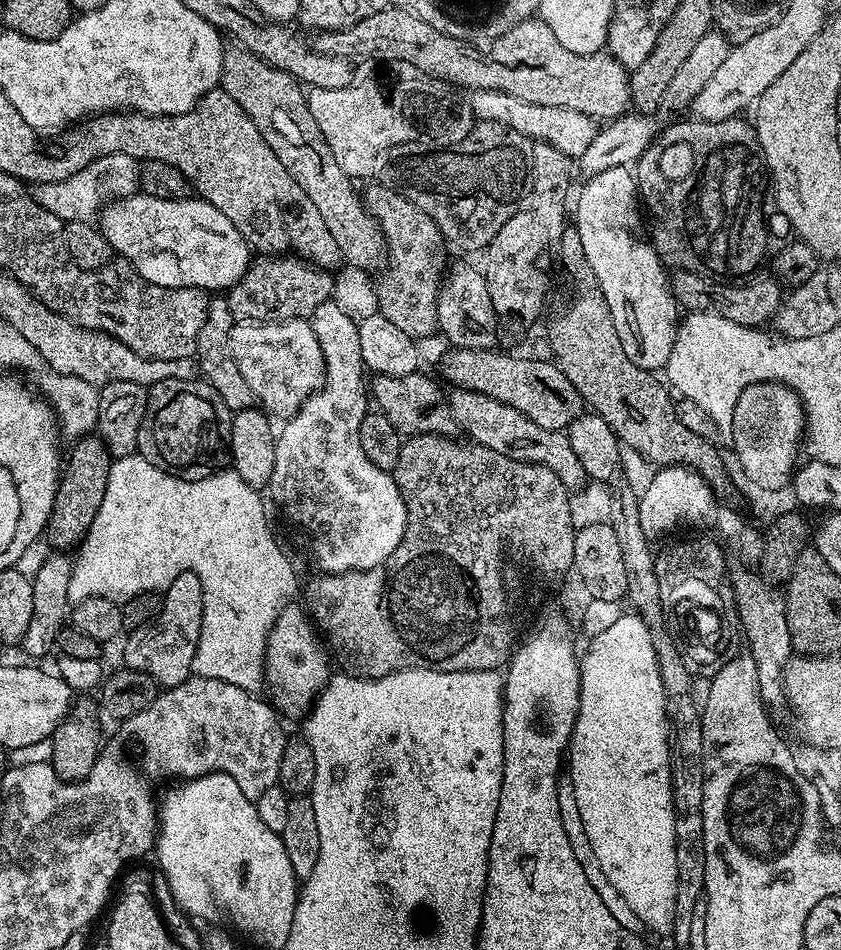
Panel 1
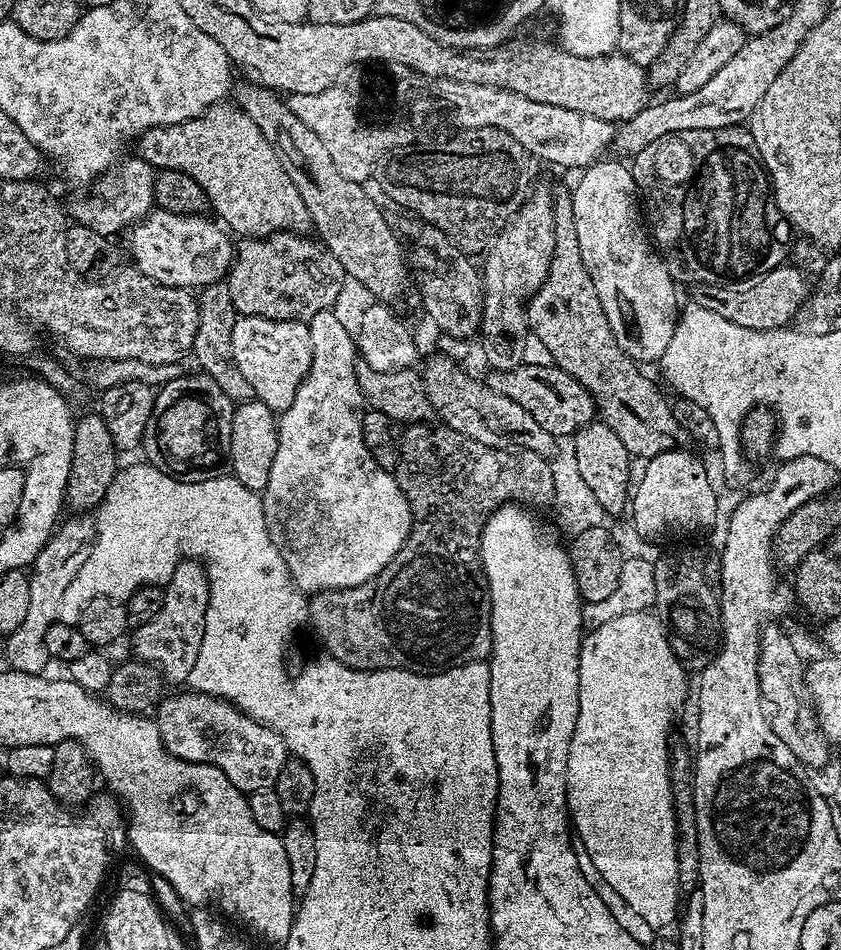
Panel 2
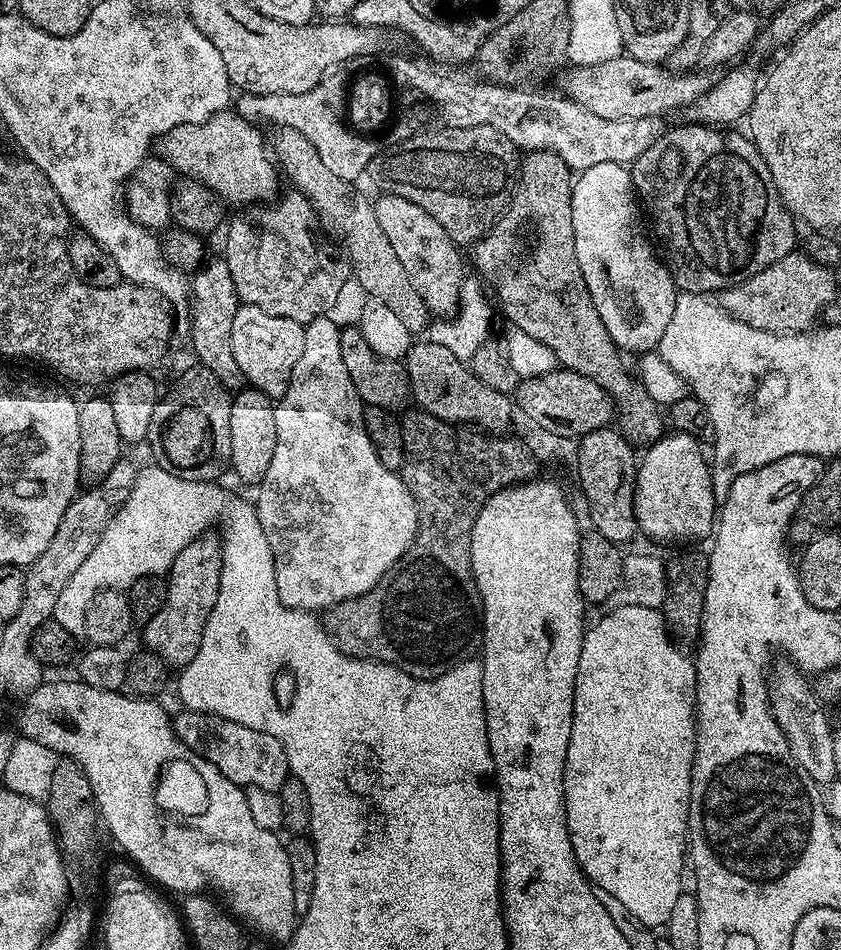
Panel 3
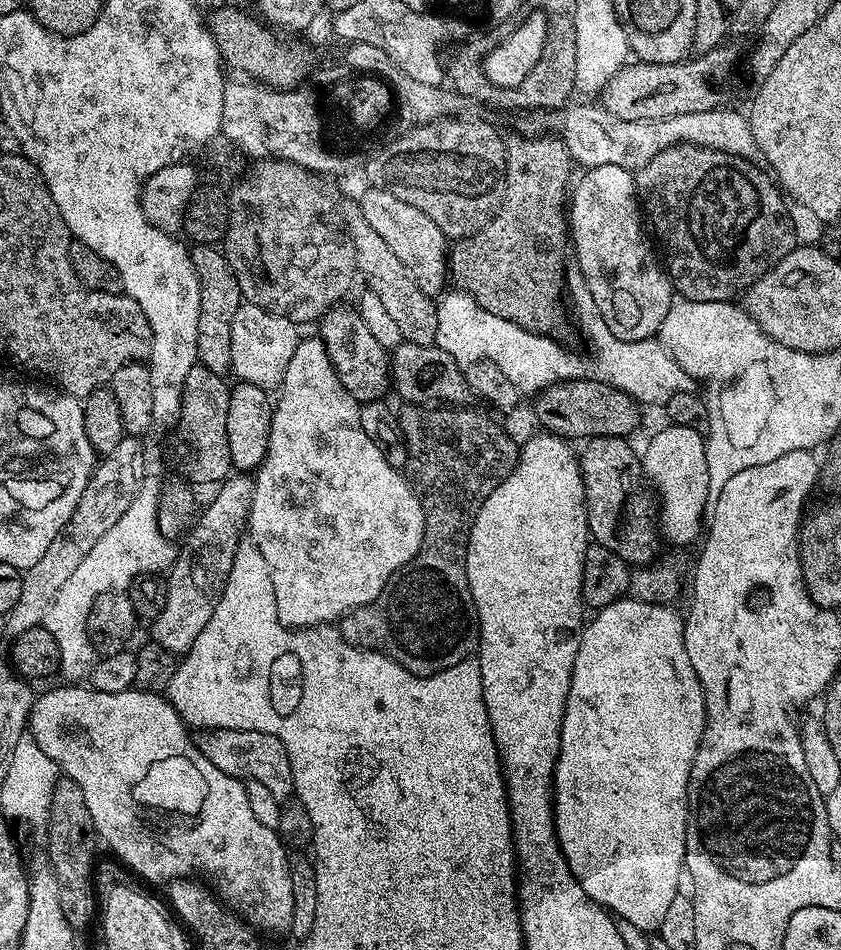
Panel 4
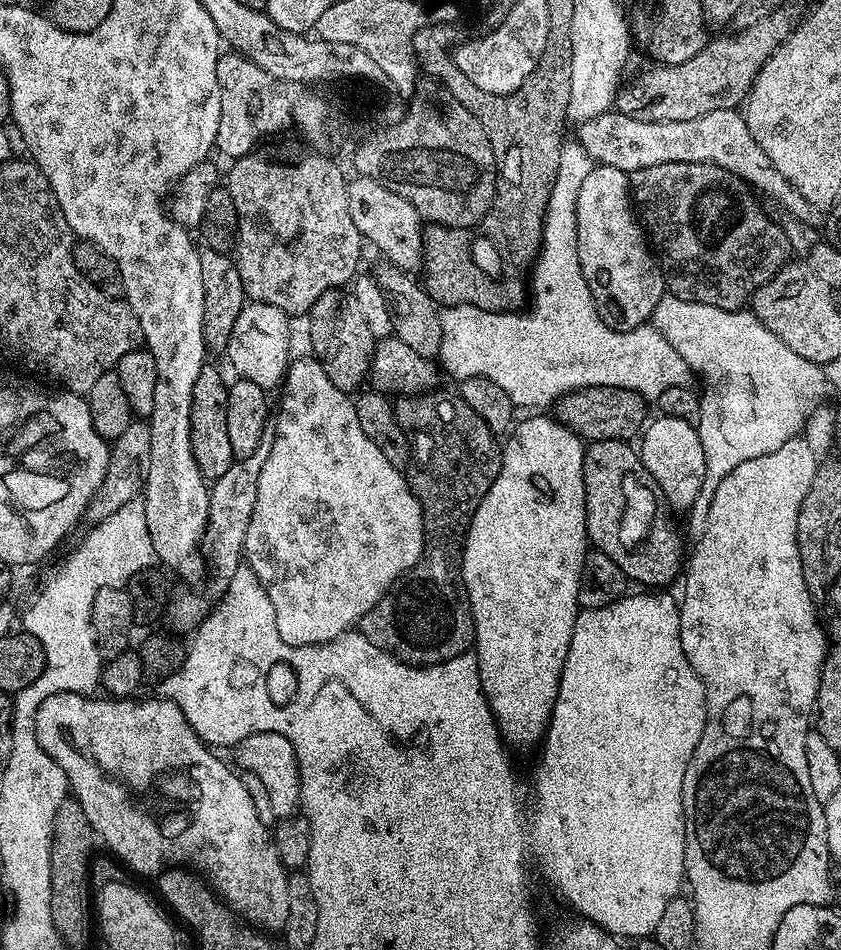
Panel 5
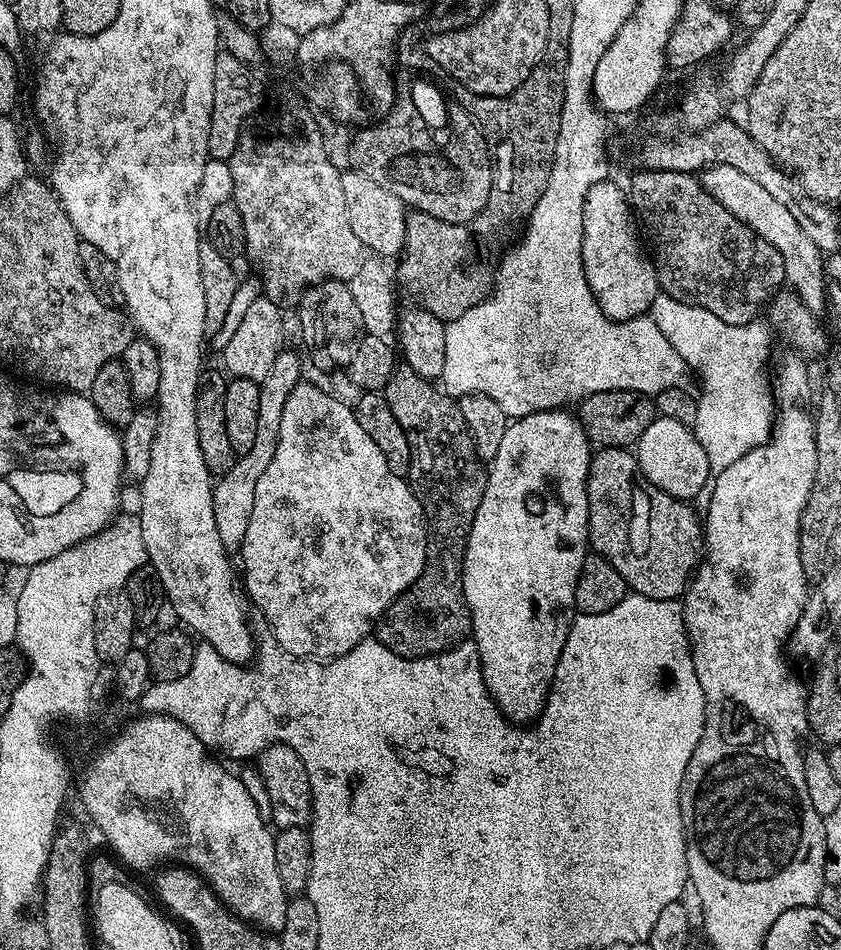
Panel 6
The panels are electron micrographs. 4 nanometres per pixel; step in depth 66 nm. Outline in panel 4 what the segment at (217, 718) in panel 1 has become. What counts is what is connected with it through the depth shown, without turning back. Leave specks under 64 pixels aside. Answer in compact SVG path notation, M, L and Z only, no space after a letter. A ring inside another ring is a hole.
M210 728L197 731L194 739L196 749L206 758L210 758L210 762L214 762L214 766L218 766L218 770L235 776L241 782L249 780L262 782L262 786L267 786L274 794L274 798L281 802L287 801L293 795L290 758L286 754L282 742L269 732Z

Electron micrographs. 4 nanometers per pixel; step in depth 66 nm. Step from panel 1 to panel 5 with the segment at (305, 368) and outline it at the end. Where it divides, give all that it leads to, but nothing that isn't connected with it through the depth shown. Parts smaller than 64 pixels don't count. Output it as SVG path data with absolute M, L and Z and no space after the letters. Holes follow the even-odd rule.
M245 303L238 314L238 322L234 322L234 330L226 349L226 357L239 379L254 382L254 386L262 386L266 390L279 389L283 385L284 376L294 356L292 328L288 324L291 324L290 317L278 310L278 306Z

